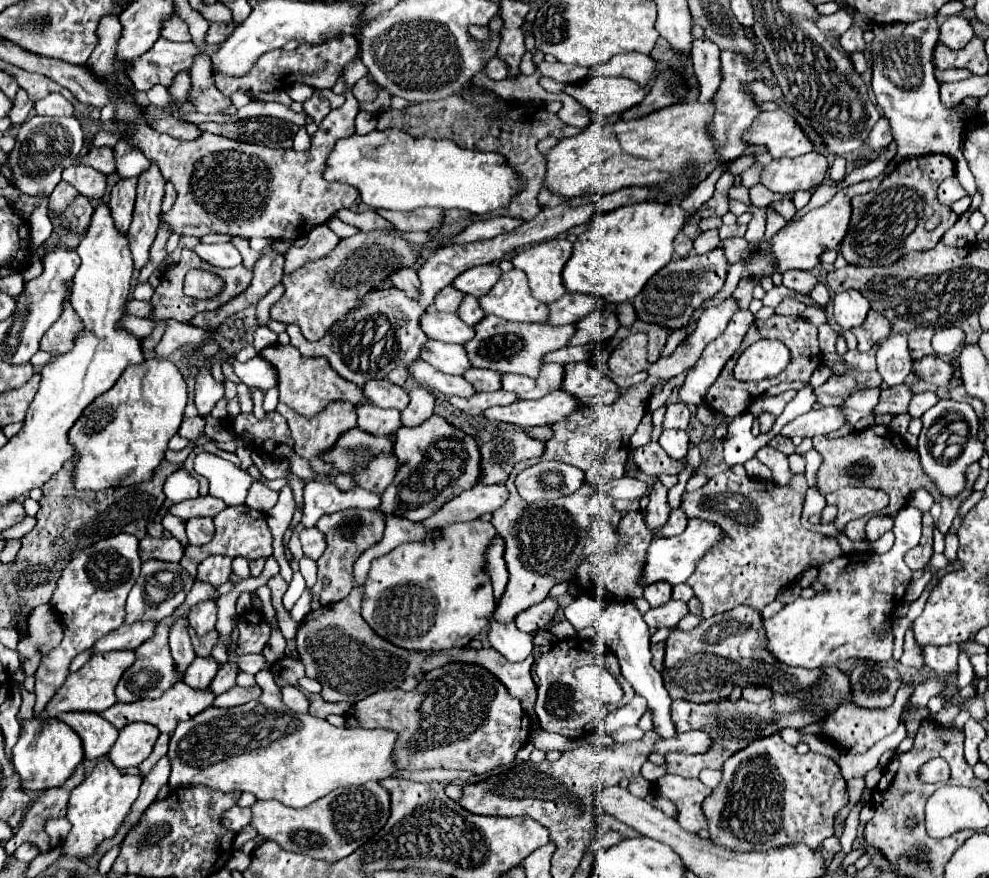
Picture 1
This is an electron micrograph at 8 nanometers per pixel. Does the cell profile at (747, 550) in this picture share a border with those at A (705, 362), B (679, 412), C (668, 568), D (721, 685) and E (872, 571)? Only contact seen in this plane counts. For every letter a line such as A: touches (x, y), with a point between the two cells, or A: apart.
A: apart
B: apart
C: touches (713, 547)
D: touches (731, 609)
E: touches (832, 560)

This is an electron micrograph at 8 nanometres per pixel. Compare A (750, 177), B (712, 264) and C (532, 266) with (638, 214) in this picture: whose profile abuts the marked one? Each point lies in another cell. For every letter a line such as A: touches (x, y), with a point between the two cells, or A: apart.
A: apart
B: touches (651, 277)
C: touches (564, 266)

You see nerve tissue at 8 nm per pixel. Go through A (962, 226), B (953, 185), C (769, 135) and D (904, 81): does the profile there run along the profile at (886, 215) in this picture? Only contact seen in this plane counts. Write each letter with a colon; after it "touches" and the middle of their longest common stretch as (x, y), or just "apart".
A: touches (950, 228)
B: touches (938, 188)
C: apart
D: touches (933, 153)

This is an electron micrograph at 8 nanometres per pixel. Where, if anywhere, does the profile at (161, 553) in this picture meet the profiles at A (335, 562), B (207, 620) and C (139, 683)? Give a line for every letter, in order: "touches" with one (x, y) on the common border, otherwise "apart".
A: apart
B: apart
C: apart

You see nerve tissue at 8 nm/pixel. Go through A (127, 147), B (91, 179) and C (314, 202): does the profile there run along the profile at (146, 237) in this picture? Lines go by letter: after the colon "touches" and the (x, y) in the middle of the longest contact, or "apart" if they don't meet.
A: touches (144, 170)
B: apart
C: touches (160, 170)

